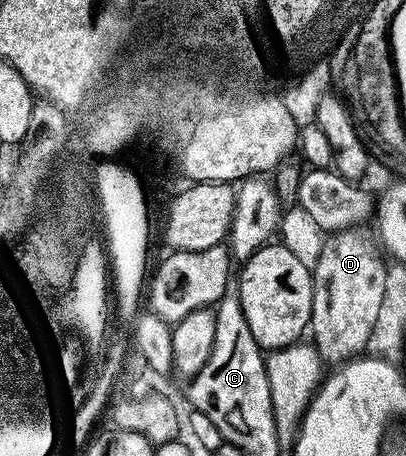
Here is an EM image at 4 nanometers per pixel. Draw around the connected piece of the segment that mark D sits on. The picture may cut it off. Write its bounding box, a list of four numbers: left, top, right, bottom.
[308,226,387,362]

